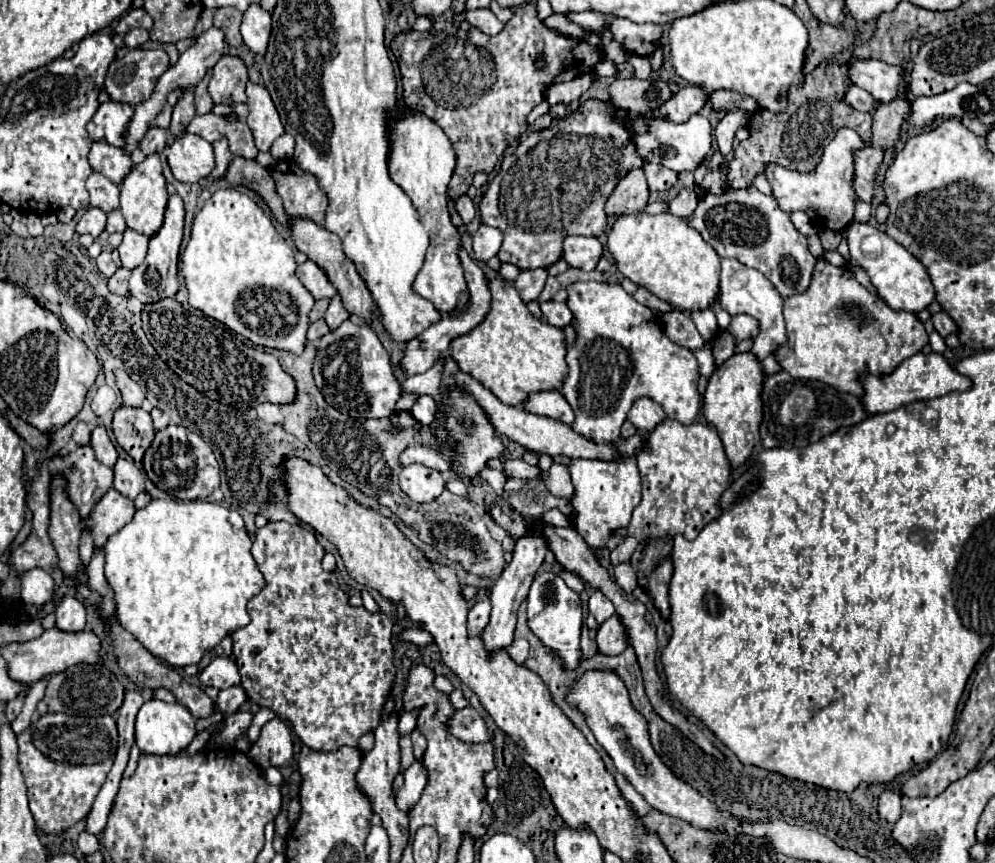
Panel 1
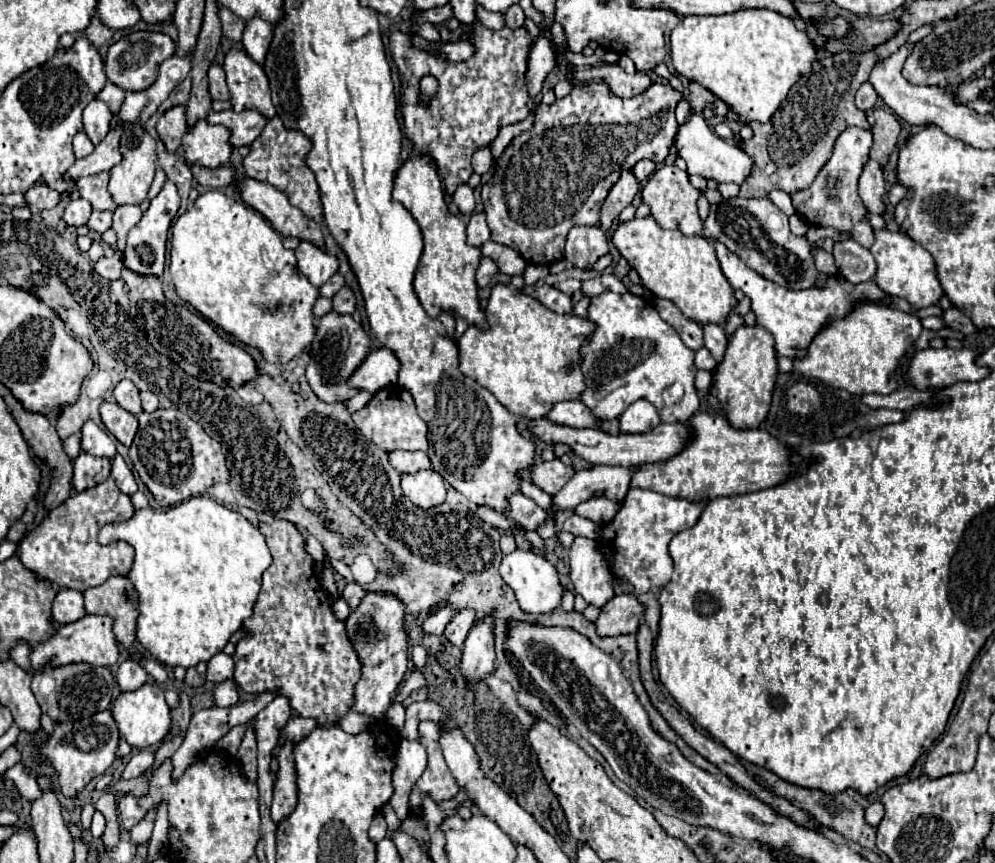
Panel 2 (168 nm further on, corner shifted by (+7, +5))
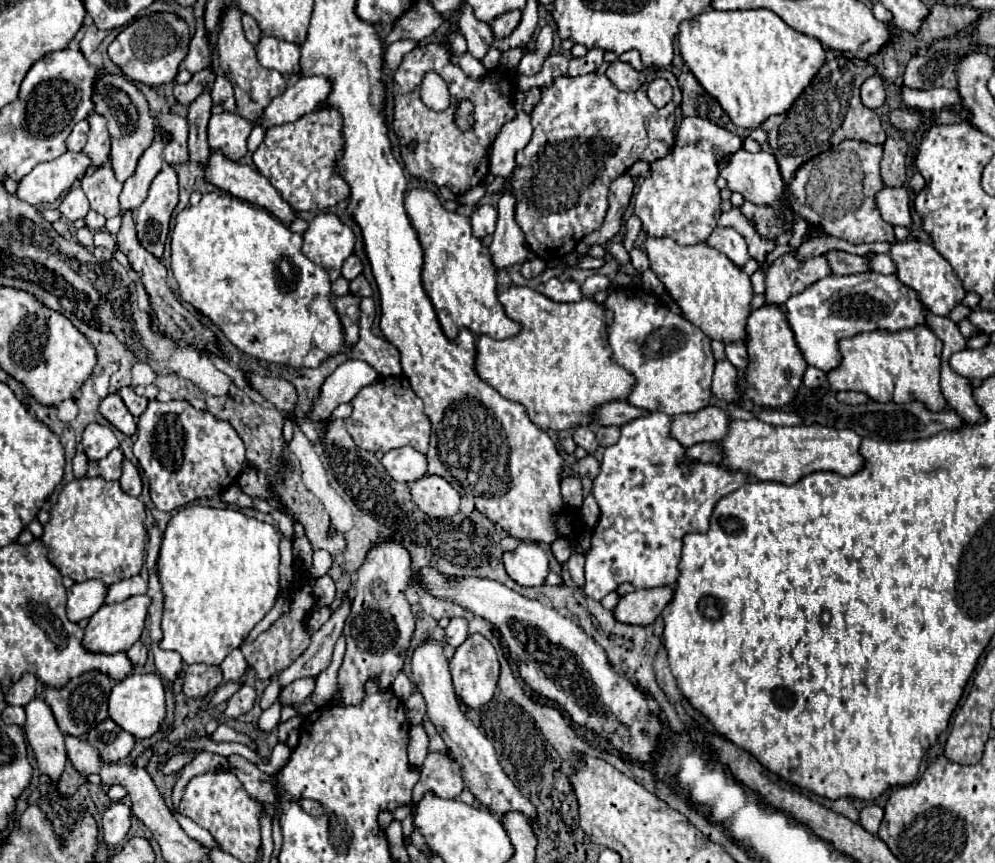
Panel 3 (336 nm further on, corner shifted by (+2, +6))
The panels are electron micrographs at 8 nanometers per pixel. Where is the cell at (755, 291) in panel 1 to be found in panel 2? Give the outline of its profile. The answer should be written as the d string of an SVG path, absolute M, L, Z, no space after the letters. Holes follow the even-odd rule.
M714 243L716 257L720 261L720 269L734 291L742 291L744 297L752 303L752 313L756 315L756 325L766 329L774 337L774 347L778 355L798 357L806 353L808 343L820 331L820 327L828 321L828 317L842 317L848 313L854 299L872 299L878 301L884 293L874 285L874 281L852 285L842 277L830 277L826 289L804 289L792 291L782 289L782 285L764 279L762 275L754 273L748 265L744 265L734 253L730 253L722 243Z

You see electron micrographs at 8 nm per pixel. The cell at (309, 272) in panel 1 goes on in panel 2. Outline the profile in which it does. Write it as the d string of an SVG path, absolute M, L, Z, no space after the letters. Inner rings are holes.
M300 241L294 253L298 259L300 273L304 273L314 287L324 285L338 271L338 259L308 241Z

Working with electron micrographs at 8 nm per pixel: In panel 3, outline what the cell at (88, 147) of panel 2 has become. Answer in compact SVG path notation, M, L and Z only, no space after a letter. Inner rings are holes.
M81 120L79 124L75 124L75 128L71 130L71 134L67 138L67 148L71 152L81 152L83 146L87 144L87 132L89 132L87 120Z

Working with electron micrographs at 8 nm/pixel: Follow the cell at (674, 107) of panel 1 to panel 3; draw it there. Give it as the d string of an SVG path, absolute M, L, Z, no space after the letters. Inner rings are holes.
M659 68L659 70L647 70L647 80L645 80L645 84L643 84L637 92L621 92L621 90L617 90L617 88L611 84L611 80L609 80L605 74L601 74L601 72L589 72L589 74L585 74L585 76L575 76L575 78L571 78L571 76L559 76L559 78L553 78L553 84L551 84L551 86L543 86L543 88L541 88L541 98L539 98L539 102L537 102L537 104L533 106L533 110L531 110L533 138L531 138L531 142L529 142L523 150L517 152L517 166L515 166L515 180L513 180L513 190L515 190L515 196L517 196L517 208L515 208L515 212L517 212L517 222L519 222L521 230L525 232L525 238L527 238L529 248L531 248L541 260L551 262L551 260L561 260L561 258L565 258L569 252L573 252L573 250L577 248L577 244L579 244L587 234L591 234L593 230L597 230L597 228L603 224L603 218L605 218L605 212L607 212L609 186L611 186L611 182L613 182L615 178L619 178L621 174L625 174L625 170L629 170L629 168L631 168L637 160L641 160L641 158L643 158L645 162L653 162L653 160L659 160L659 158L663 158L663 156L669 154L669 150L671 150L671 146L673 146L673 142L675 142L675 110L677 110L679 102L681 102L681 90L679 90L679 86L677 86L677 78L675 78L669 70L663 70L663 68ZM655 78L665 78L665 80L669 80L669 84L671 84L671 88L673 88L673 100L671 100L667 106L663 106L663 108L655 108L655 106L649 102L649 98L647 98L647 86L649 86Z

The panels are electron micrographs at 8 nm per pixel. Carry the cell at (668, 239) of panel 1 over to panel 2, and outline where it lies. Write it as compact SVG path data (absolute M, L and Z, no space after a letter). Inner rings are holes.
M640 217L620 223L612 235L612 243L640 275L644 287L660 299L674 301L688 319L700 325L706 321L722 325L736 305L734 289L720 271L714 245L704 237L686 237L680 229L662 229L652 217Z

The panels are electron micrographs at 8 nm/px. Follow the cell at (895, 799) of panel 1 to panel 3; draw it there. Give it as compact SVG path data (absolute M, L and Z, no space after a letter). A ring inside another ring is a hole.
M871 804L871 806L865 806L861 812L859 812L859 824L871 832L871 834L877 834L879 830L879 824L883 820L883 808Z

